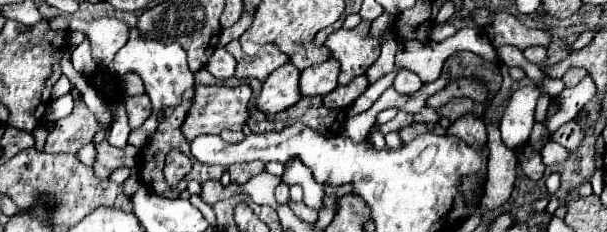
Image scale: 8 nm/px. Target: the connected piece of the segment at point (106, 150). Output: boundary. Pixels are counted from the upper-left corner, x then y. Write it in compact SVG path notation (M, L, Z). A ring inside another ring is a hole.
M108 140L96 144L96 160L94 160L94 172L100 178L108 178L112 170L120 168L120 166L136 166L140 158L140 148L136 146L126 146L124 150L114 148Z

